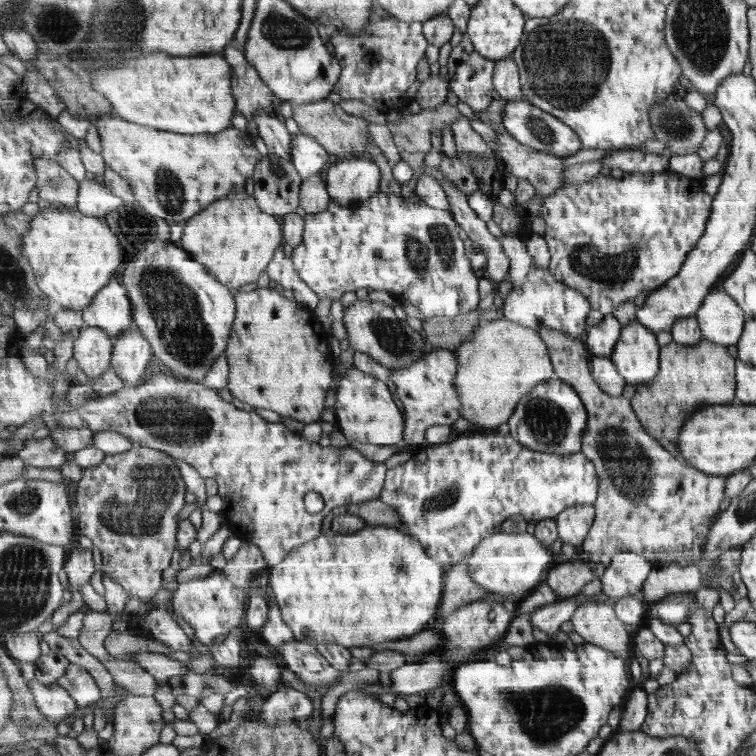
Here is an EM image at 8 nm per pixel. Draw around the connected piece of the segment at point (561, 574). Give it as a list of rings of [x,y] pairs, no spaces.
[[[578,560],[571,563],[557,564],[548,575],[548,584],[558,593],[561,601],[581,596],[582,588],[597,579],[595,570],[588,560]]]

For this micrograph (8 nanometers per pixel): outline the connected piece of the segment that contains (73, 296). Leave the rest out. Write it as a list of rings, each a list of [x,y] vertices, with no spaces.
[[[53,206],[37,213],[31,231],[25,234],[22,250],[49,300],[57,307],[80,312],[123,269],[123,248],[117,234],[107,222],[83,214],[77,206]]]

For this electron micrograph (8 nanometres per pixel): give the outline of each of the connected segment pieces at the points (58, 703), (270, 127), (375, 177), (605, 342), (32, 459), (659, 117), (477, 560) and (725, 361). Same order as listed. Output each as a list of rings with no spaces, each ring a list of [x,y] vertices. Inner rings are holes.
[[[33,678],[29,684],[35,694],[36,708],[47,720],[61,721],[67,715],[71,715],[75,709],[78,709],[75,698],[59,682],[44,685],[43,682]]]
[[[259,113],[255,118],[259,136],[264,140],[268,152],[283,158],[292,159],[292,139],[291,132],[285,128],[283,119],[279,119],[274,114]]]
[[[370,159],[337,160],[324,176],[332,200],[341,206],[354,206],[380,192],[381,170]]]
[[[612,314],[604,315],[601,323],[587,330],[586,346],[594,356],[611,357],[623,327]]]
[[[52,435],[35,440],[28,438],[24,447],[15,451],[15,456],[23,458],[32,467],[59,468],[69,460],[70,454],[57,445]]]
[[[677,91],[664,104],[650,108],[655,140],[664,142],[672,156],[698,153],[701,142],[710,132],[703,114],[693,110],[683,97],[683,93]]]
[[[493,533],[479,543],[471,557],[465,561],[468,565],[468,574],[473,583],[483,591],[491,593],[493,597],[505,600],[508,596],[522,598],[523,594],[533,592],[543,584],[543,574],[551,566],[553,556],[541,544],[541,539],[535,534]]]
[[[707,339],[695,346],[685,346],[675,340],[663,346],[658,377],[651,384],[637,386],[632,398],[632,406],[646,431],[651,436],[667,438],[676,444],[682,426],[694,412],[705,406],[737,403],[737,359],[730,356],[726,346]]]

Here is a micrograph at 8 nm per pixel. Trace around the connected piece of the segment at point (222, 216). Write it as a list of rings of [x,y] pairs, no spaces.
[[[246,192],[229,194],[218,201],[212,202],[204,211],[197,213],[194,218],[184,225],[184,236],[181,246],[187,250],[197,262],[202,262],[215,278],[237,292],[239,288],[257,282],[261,275],[267,271],[275,252],[284,245],[283,222],[273,214],[267,214],[259,206],[258,199]]]

